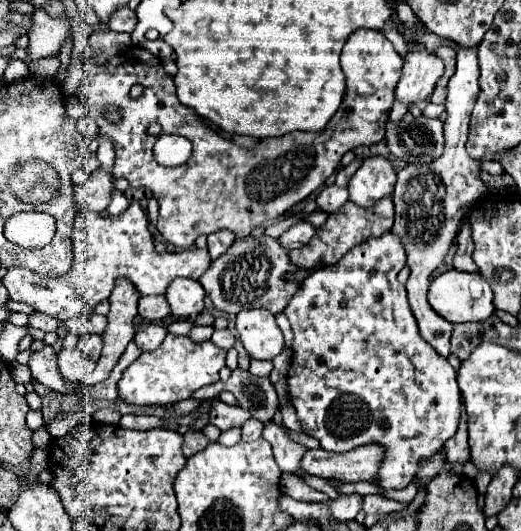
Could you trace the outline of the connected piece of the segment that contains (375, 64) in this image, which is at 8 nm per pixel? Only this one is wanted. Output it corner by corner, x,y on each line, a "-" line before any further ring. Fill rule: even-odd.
357,29
355,33
351,33
351,37
347,39
341,51
341,67
347,77
347,93
343,99
343,107
327,123
327,129
319,133
287,133
287,137
261,139
255,149
245,151
245,149
239,149
229,139
223,139
213,129
205,127
199,115
191,107
185,107
179,103
179,99
175,97
173,77
165,73
161,59
157,55
153,55
151,51
139,45
131,45
123,53
117,53
115,57
109,57
103,65
95,67
93,75
89,75
87,71
75,97
85,105
87,115
99,125
99,133
105,133
105,137
113,143
113,149
117,155
113,177
115,179
125,177
131,187
147,187
153,191
153,197
159,203
157,231
167,243
181,249
193,247
199,235
209,235
219,229
229,229
237,237
247,237
257,225
269,219
277,219
281,213
291,209
295,203
307,199
317,187
321,187
333,175
341,157
347,151
359,145
379,143
385,135
385,123
395,101
395,85
401,77
401,65
403,65
401,55
395,51
391,41
387,41
387,37
381,31
-
133,85
143,87
143,93
137,99
131,99
129,95
-
105,105
117,105
121,109
123,115
119,123
111,125
107,119
103,119
101,111
-
151,133
157,133
157,139
161,135
171,135
171,133
187,137
193,145
189,161
179,167
159,165
153,157
155,137

